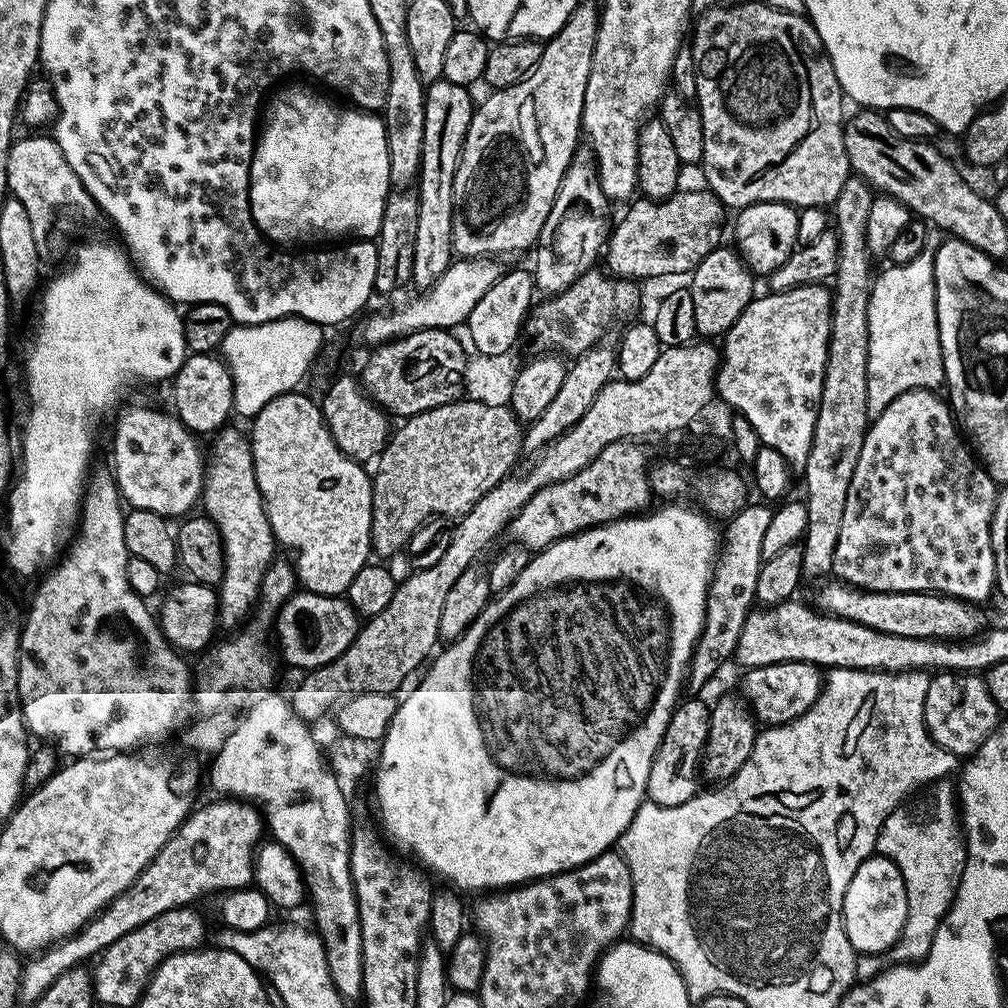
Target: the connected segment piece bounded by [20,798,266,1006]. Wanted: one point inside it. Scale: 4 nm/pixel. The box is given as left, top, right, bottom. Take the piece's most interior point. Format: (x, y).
(213, 849)

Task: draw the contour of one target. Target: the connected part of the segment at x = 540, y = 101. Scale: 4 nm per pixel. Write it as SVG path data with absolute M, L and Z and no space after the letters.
M577 3L576 9L566 18L566 26L558 30L551 40L544 44L544 53L536 67L530 75L522 82L518 82L509 88L498 88L487 93L484 100L475 105L472 121L468 125L468 132L465 134L464 144L461 146L460 161L458 170L454 174L454 214L452 215L452 250L460 258L501 258L508 256L511 252L524 252L535 245L540 237L542 226L546 222L546 214L550 214L550 206L554 206L554 198L558 194L558 186L566 174L568 164L572 160L572 155L582 140L582 129L580 119L584 109L584 99L586 98L586 82L590 78L590 62L594 58L594 42L598 34L600 25L600 10L594 3Z

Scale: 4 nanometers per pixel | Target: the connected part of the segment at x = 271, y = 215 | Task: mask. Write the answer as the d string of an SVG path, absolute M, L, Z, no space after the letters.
M278 88L271 93L272 101L270 101L271 96L267 101L268 109L266 109L267 104L263 109L262 123L259 125L252 149L252 175L248 185L248 201L252 203L252 221L256 223L256 227L276 246L320 246L325 242L344 242L349 238L372 240L379 236L382 210L390 191L390 158L386 150L386 130L383 119L377 113L365 112L355 106L339 108L334 101L327 100L323 96L325 95L323 91L315 92L312 88Z

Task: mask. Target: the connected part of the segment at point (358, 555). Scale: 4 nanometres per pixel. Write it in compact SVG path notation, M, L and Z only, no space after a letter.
M293 390L284 392L278 398L266 402L262 410L251 421L252 432L250 431L250 443L252 446L252 457L254 458L254 474L258 482L258 490L264 499L264 509L268 515L268 521L272 527L272 532L276 536L277 545L281 549L288 551L287 559L290 561L297 581L307 591L317 592L323 596L343 597L347 593L350 582L354 582L354 574L362 570L365 564L369 563L370 553L372 552L372 476L363 463L359 460L352 460L336 445L330 430L324 425L324 414L320 411L320 405L314 399L303 396L303 391Z

